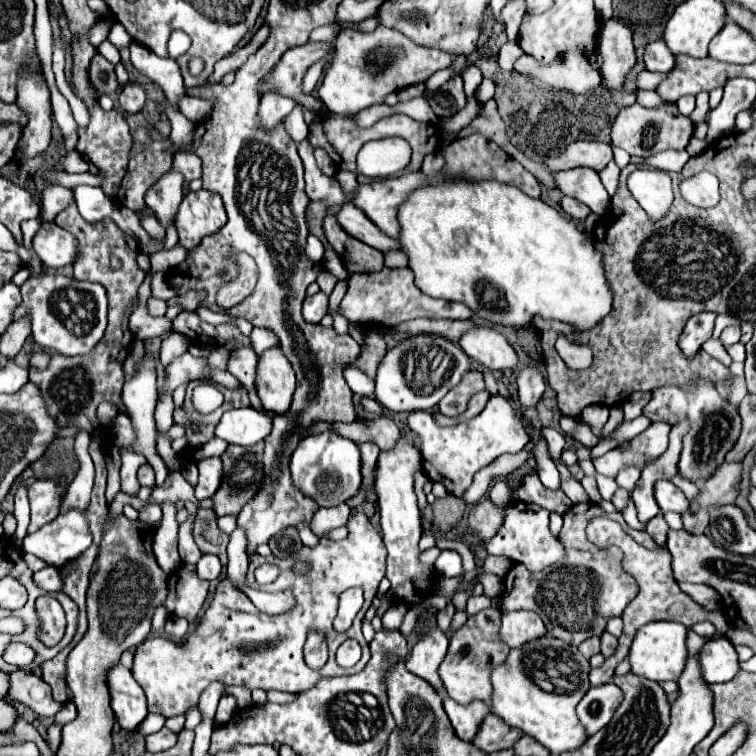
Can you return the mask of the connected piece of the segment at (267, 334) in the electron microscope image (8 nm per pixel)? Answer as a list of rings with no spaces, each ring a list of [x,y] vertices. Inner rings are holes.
[[[255,327],[251,331],[249,339],[251,339],[251,347],[257,355],[263,355],[267,349],[277,345],[277,335],[273,335],[273,331],[265,331],[265,329],[259,329],[259,327]]]

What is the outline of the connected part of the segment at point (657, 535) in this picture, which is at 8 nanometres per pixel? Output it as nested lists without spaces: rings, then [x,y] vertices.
[[[659,513],[657,517],[653,517],[653,519],[647,523],[647,533],[653,537],[653,541],[655,541],[657,545],[665,545],[667,531],[669,531],[669,525],[665,523],[663,513]]]

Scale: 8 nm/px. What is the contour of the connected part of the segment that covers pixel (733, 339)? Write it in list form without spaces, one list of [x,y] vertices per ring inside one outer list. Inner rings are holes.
[[[731,325],[731,327],[725,327],[719,339],[721,339],[721,343],[723,343],[725,347],[729,347],[729,345],[737,343],[737,341],[741,339],[741,327],[739,327],[739,325]]]

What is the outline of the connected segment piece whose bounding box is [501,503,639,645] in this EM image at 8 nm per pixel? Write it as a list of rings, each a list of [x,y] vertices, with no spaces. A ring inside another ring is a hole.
[[[579,503],[573,505],[565,515],[563,515],[563,527],[559,533],[559,539],[563,541],[563,545],[567,545],[567,559],[565,563],[557,563],[557,565],[549,565],[545,567],[545,571],[537,571],[531,573],[525,565],[515,563],[509,573],[505,575],[503,583],[505,583],[505,595],[501,595],[501,611],[517,611],[517,609],[529,609],[535,611],[545,627],[547,633],[559,639],[565,639],[569,643],[583,643],[585,639],[593,637],[593,635],[601,635],[605,631],[605,623],[609,617],[617,617],[623,613],[623,609],[635,599],[635,595],[639,592],[637,581],[627,575],[621,568],[622,552],[617,548],[599,549],[593,547],[593,543],[587,539],[587,523],[591,521],[593,515],[593,503]]]

